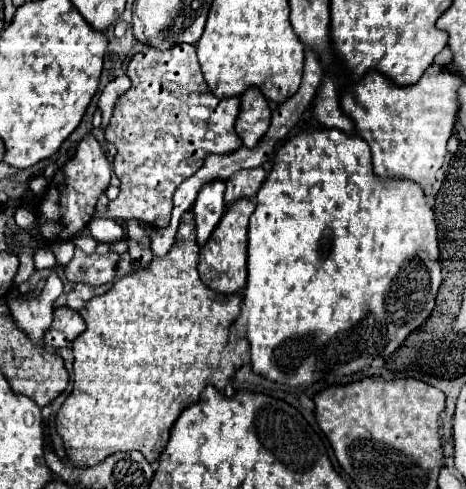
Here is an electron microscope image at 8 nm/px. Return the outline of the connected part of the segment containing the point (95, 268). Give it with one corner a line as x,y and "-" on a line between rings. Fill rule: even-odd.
79,247
75,249
73,259
65,267
65,277
73,283
89,283
89,285
103,285
109,283
115,275
115,263
119,255
85,255

